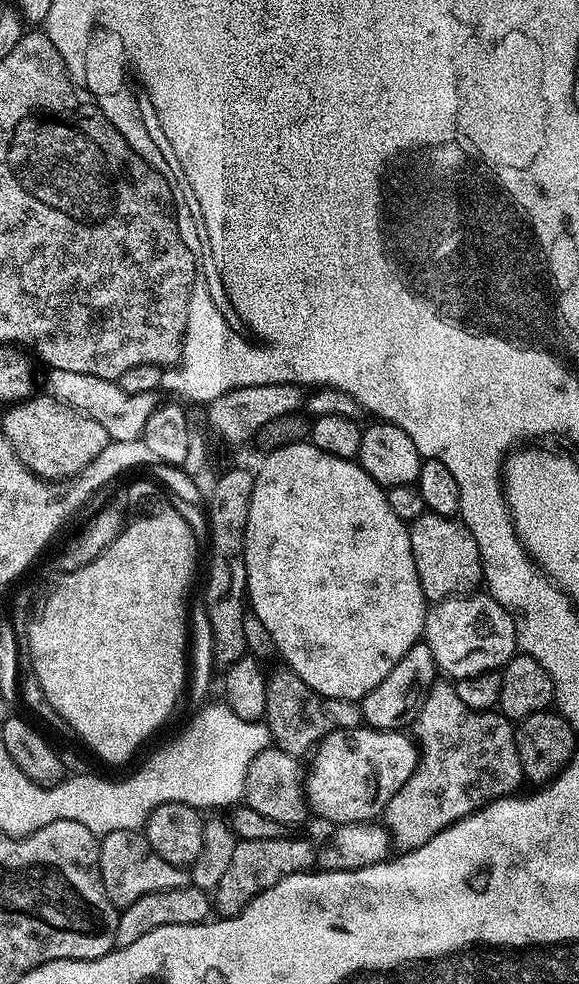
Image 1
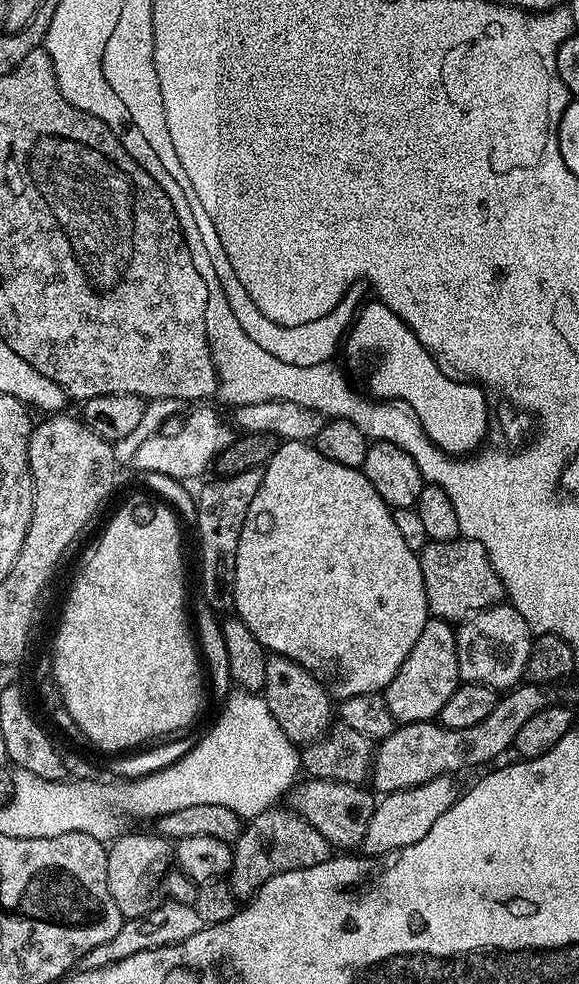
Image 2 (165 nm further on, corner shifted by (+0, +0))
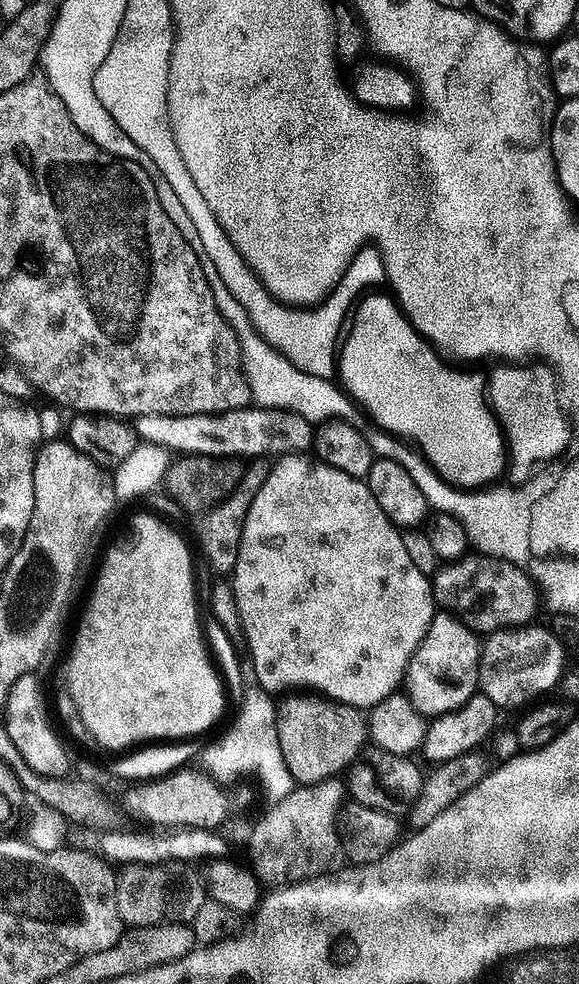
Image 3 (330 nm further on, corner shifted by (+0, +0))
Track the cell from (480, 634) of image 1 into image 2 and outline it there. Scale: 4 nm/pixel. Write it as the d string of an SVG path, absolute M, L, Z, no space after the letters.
M507 602L475 612L456 628L461 681L485 684L487 688L497 690L517 687L525 679L533 639L534 634L526 618L522 618L522 614Z

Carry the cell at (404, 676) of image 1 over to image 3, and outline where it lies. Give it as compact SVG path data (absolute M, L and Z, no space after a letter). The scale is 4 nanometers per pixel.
M437 611L422 642L414 650L404 671L403 691L425 718L435 718L462 706L480 687L480 649L482 640L459 616Z

